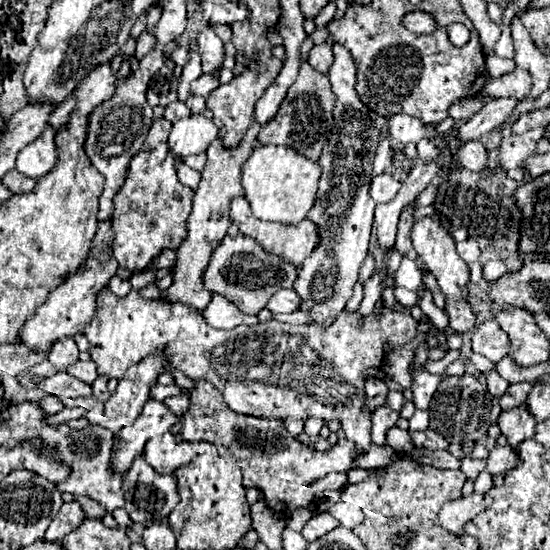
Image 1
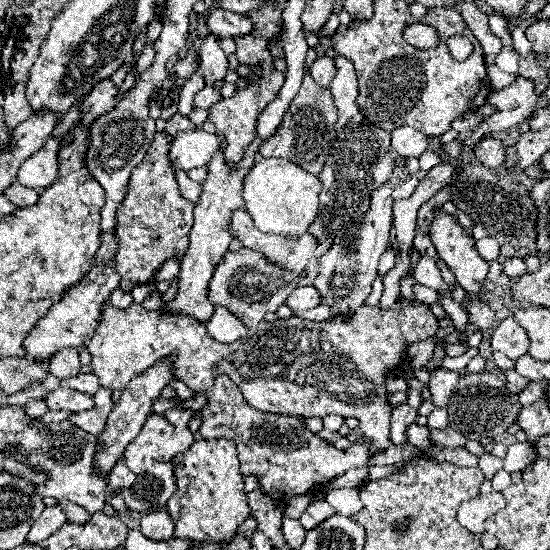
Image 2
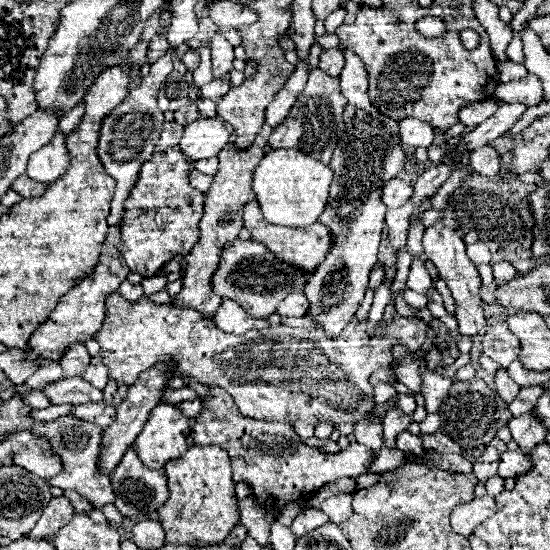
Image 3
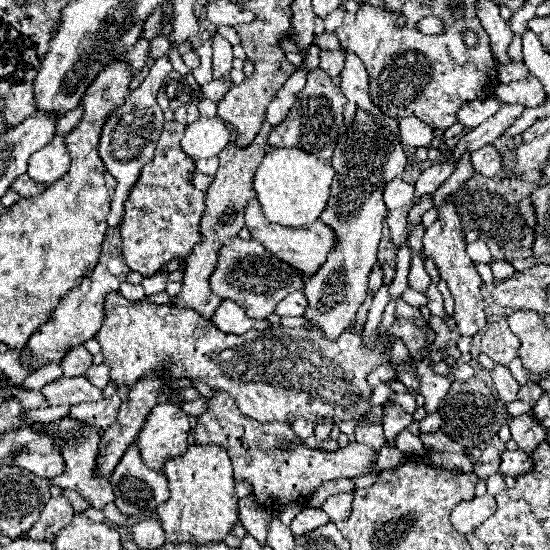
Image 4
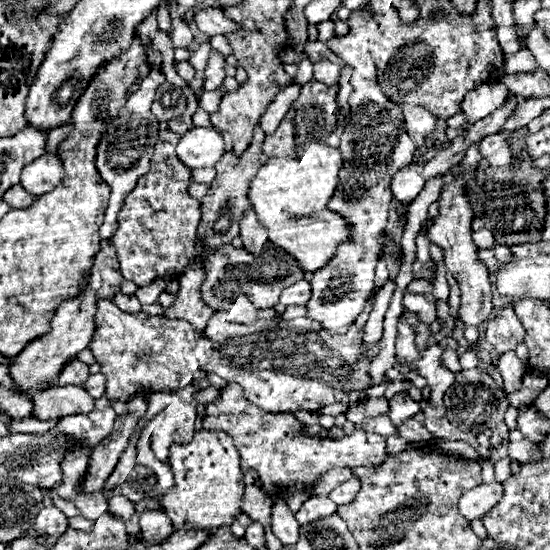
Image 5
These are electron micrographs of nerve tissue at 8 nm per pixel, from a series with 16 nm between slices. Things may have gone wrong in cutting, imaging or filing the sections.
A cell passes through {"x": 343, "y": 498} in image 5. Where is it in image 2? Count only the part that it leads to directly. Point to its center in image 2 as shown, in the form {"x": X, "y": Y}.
{"x": 346, "y": 502}

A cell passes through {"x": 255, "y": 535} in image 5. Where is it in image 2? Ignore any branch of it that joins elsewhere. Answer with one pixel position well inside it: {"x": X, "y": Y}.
{"x": 262, "y": 547}

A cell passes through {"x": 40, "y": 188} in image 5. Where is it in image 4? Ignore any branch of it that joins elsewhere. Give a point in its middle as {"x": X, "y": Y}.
{"x": 46, "y": 167}

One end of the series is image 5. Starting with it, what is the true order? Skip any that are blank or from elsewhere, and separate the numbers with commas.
5, 4, 3, 1, 2

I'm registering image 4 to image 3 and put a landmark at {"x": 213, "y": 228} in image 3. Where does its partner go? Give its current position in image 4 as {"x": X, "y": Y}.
{"x": 213, "y": 228}

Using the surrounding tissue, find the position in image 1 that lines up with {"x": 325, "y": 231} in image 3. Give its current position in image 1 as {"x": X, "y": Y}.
{"x": 314, "y": 226}

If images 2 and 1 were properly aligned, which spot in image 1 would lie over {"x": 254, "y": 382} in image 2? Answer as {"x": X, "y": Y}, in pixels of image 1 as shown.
{"x": 235, "y": 385}

